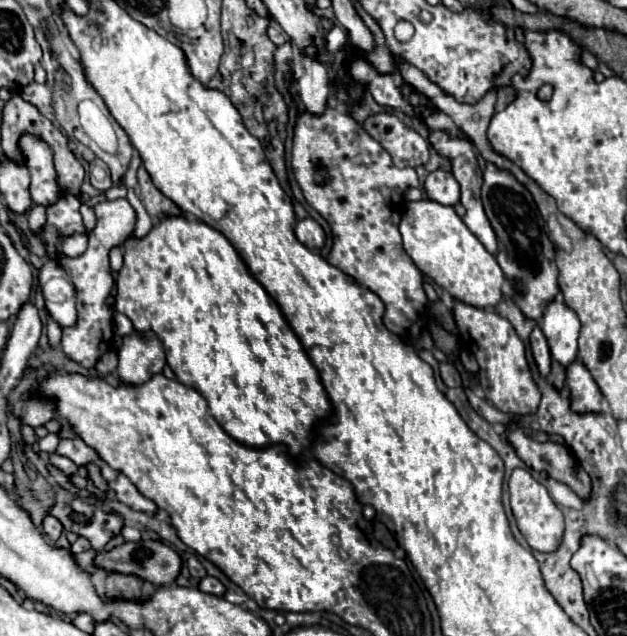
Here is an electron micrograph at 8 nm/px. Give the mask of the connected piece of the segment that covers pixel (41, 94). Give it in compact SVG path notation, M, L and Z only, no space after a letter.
M28 83L22 91L20 91L20 97L28 103L32 103L34 107L38 109L48 109L52 105L52 91L48 89L48 85L44 83Z

